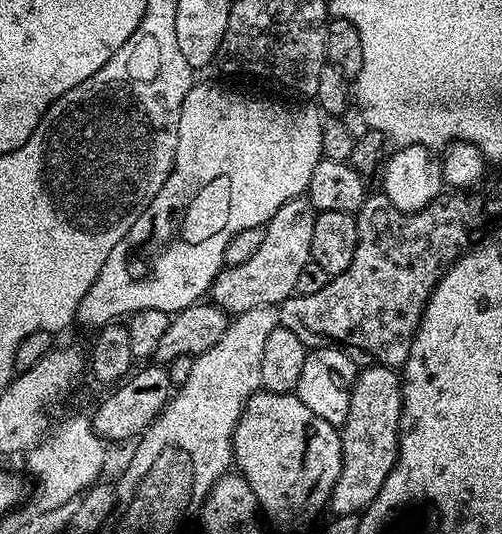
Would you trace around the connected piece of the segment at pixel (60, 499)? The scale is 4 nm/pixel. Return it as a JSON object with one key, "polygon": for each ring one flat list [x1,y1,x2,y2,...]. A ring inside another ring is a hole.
{"polygon":[[90,417,67,418,53,430,50,431,51,438,40,437,25,454,28,468,39,477,39,491,31,502,35,514,48,514,58,506,74,503,75,497,76,501,100,481,99,473,107,462,108,447,104,439,96,434]]}

